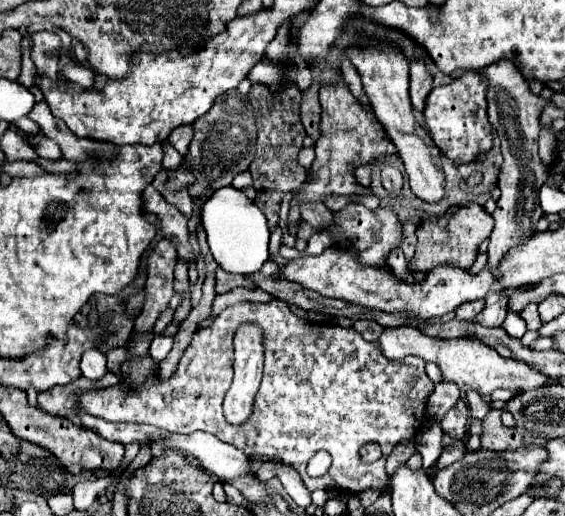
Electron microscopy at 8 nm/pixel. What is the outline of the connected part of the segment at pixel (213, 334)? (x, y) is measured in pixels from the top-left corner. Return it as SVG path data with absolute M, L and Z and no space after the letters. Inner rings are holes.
M275 299L275 301L269 301L269 303L251 303L251 301L239 301L231 307L227 307L215 321L211 327L203 329L203 331L197 331L189 343L189 347L183 351L179 363L177 363L177 369L175 373L169 377L169 379L159 379L159 363L151 357L151 355L143 355L143 357L135 357L133 361L131 359L125 359L125 363L121 365L121 383L117 383L115 387L107 387L107 389L97 389L97 391L87 391L87 393L79 393L79 405L83 411L95 415L95 417L101 417L101 419L107 419L107 421L117 421L117 423L149 423L149 425L155 425L163 431L171 431L171 433L193 433L193 431L207 431L207 433L213 433L215 437L219 437L221 441L241 449L243 453L247 453L247 457L255 457L255 455L265 455L265 457L273 457L273 459L281 459L281 463L287 463L287 465L293 465L299 475L303 477L305 485L309 491L315 491L315 489L325 489L327 485L335 485L339 489L347 489L347 491L353 491L353 493L361 493L365 489L379 489L379 491L387 491L389 487L389 479L387 479L387 473L385 473L385 463L387 463L387 457L391 455L393 451L393 445L395 443L401 443L401 441L411 441L415 437L415 433L419 431L419 427L423 425L425 421L425 403L427 403L427 397L431 395L433 391L433 381L427 377L425 373L425 361L419 359L419 357L405 357L401 361L391 361L387 357L381 355L379 351L379 345L377 343L369 343L361 337L359 331L355 331L355 327L339 327L339 325L323 325L323 323L309 323L309 321L303 321L299 319L297 315L291 313L289 309L289 303L287 301L281 301L281 299ZM245 321L257 321L265 333L265 373L263 373L263 383L261 383L261 389L257 393L257 399L255 399L255 411L253 415L239 427L233 427L225 421L223 417L223 411L221 411L221 403L223 403L223 397L227 393L227 389L231 387L231 379L233 379L233 333L237 331L237 327ZM367 441L377 441L379 447L381 447L381 457L373 463L363 463L361 461L361 455L359 455L359 449L363 443ZM325 449L331 457L333 457L333 463L329 467L329 473L325 477L309 477L305 467L307 467L307 461L317 453Z

